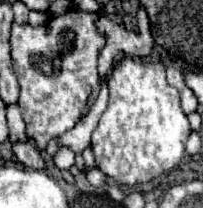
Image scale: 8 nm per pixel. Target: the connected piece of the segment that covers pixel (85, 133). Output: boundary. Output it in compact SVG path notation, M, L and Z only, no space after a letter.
M102 83L100 85L100 93L98 93L96 101L92 103L90 111L70 131L66 131L64 135L60 135L58 139L52 139L50 145L48 145L48 149L46 149L46 153L54 155L58 151L58 147L62 147L62 145L70 147L74 153L82 153L86 147L90 147L92 131L96 129L98 119L104 113L106 105L108 105L108 87L106 87L106 83Z

